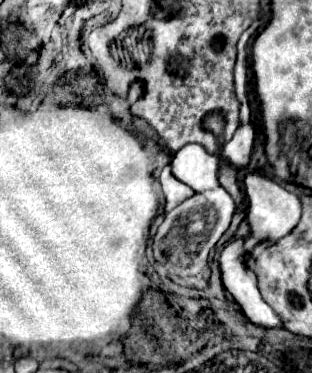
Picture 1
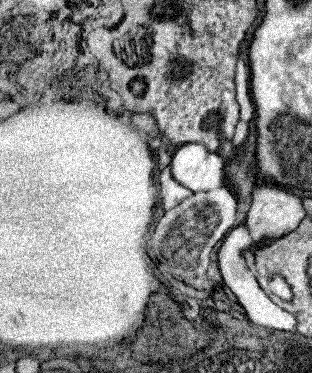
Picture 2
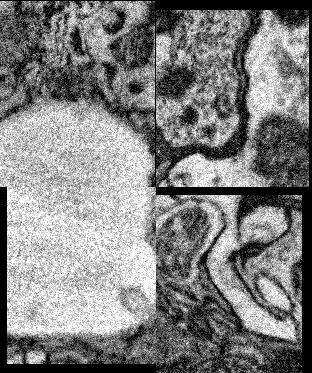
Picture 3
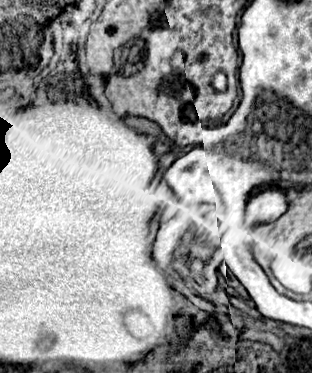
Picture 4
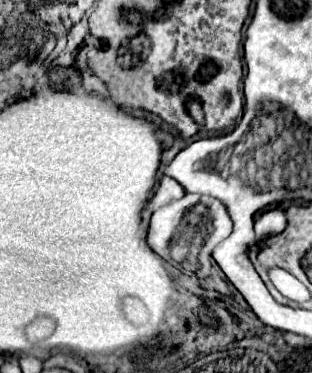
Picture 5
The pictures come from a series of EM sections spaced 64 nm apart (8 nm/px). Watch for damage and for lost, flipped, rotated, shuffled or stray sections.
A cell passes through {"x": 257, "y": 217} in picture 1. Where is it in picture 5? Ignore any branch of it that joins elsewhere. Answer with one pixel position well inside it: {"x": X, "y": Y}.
{"x": 272, "y": 223}

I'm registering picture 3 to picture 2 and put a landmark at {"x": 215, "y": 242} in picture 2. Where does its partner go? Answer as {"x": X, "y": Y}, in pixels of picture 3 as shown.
{"x": 204, "y": 250}

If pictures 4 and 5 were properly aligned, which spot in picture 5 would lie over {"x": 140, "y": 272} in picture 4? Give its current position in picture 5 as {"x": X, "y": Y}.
{"x": 134, "y": 258}

